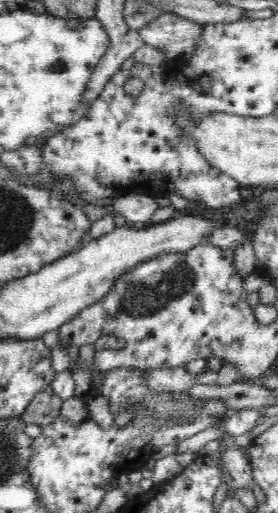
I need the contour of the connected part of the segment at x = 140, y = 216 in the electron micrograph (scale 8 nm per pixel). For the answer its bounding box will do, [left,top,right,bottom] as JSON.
[112,193,159,224]

